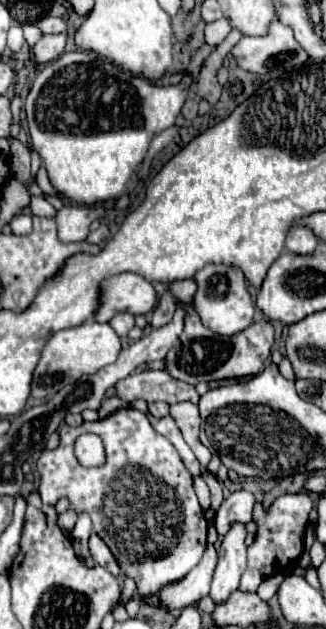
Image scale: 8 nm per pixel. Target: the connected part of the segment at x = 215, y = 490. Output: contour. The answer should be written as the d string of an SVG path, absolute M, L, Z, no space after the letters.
M202 474L202 476L204 476L204 480L206 480L208 488L210 488L210 496L212 496L214 512L218 512L218 508L220 508L220 504L222 504L222 484L220 484L220 480L212 478L210 474Z

